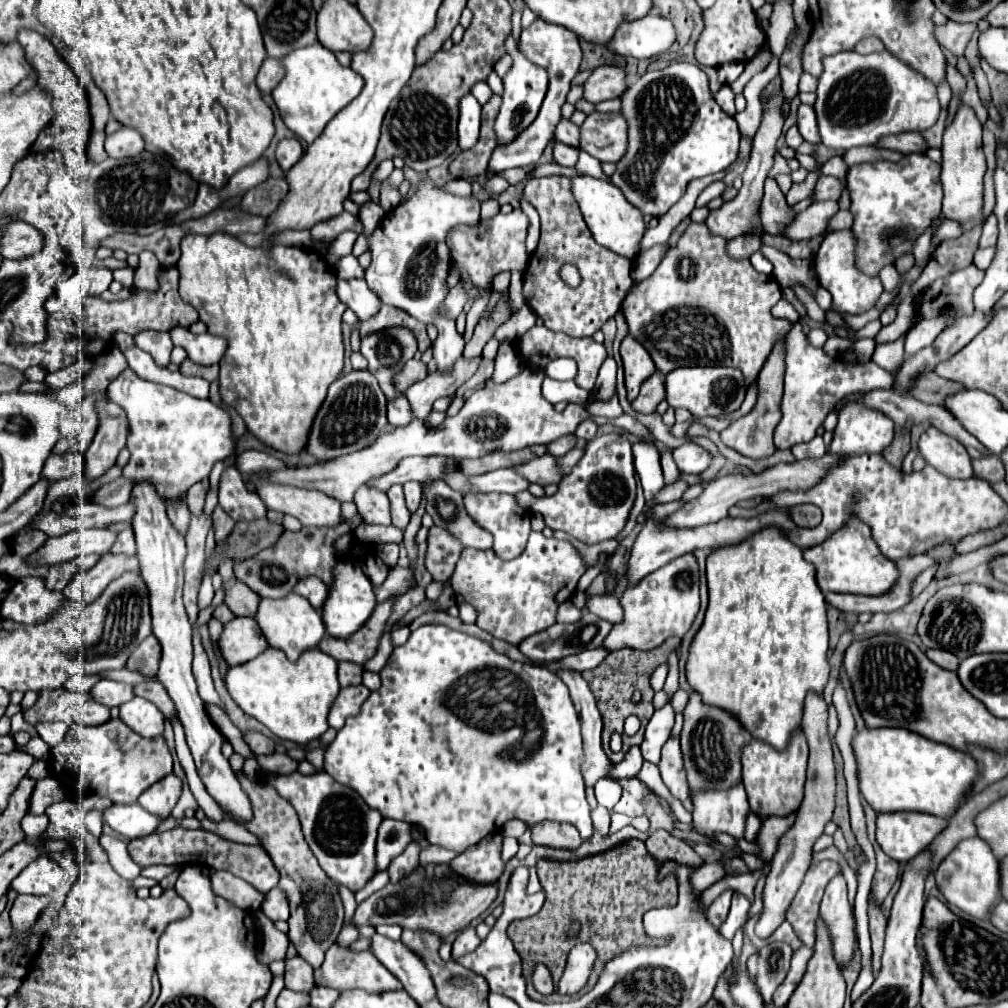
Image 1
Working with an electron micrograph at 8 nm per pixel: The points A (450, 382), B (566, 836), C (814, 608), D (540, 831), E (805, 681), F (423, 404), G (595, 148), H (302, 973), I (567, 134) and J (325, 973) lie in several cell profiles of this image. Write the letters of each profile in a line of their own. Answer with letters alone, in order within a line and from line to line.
A F
B D
C E
G
H
I
J

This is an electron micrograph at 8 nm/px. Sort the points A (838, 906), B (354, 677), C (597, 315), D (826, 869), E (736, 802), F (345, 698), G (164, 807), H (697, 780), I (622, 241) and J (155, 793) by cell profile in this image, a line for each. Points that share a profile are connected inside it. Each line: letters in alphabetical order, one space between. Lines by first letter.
A
B
C
D
E
F
G J
H
I

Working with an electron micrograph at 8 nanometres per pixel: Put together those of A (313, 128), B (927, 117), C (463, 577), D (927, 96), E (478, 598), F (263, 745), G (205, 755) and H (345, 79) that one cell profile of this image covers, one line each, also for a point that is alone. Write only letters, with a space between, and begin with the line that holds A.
A H
B D
C E
F
G

